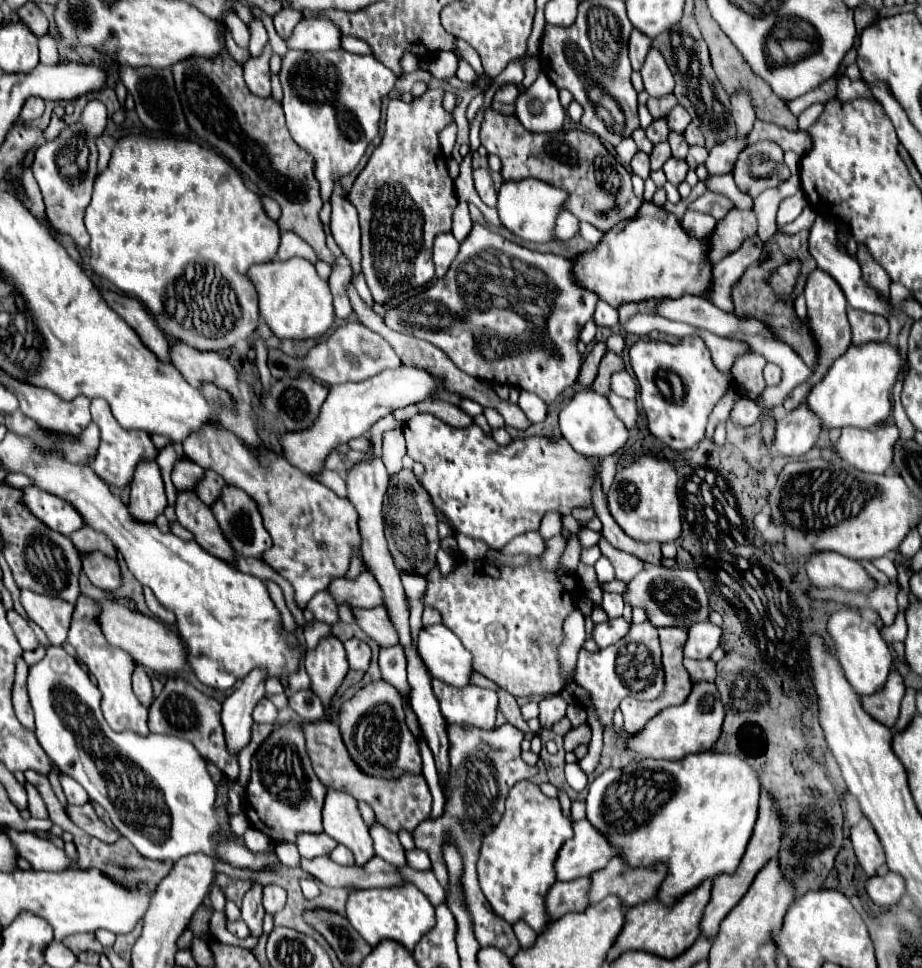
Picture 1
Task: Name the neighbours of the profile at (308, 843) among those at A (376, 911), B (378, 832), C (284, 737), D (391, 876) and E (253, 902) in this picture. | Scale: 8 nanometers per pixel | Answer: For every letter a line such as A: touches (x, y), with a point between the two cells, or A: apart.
A: apart
B: apart
C: touches (306, 832)
D: touches (315, 857)
E: apart

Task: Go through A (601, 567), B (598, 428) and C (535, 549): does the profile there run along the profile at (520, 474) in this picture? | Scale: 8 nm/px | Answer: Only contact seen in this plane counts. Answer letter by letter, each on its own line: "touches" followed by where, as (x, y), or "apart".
A: apart
B: touches (577, 451)
C: touches (517, 536)

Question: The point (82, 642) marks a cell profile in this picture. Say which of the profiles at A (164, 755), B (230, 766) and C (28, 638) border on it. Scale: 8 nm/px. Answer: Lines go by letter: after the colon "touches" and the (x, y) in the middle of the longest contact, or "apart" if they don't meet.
A: touches (101, 708)
B: touches (146, 721)
C: apart

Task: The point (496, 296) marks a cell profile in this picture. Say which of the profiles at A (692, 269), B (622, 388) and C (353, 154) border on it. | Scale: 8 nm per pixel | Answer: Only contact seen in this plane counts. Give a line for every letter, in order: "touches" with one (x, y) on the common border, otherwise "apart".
A: touches (579, 285)
B: apart
C: apart

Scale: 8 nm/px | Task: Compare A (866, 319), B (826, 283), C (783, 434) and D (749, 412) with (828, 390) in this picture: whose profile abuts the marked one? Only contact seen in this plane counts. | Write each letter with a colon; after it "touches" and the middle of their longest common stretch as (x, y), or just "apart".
A: touches (869, 341)
B: touches (825, 372)
C: touches (814, 415)
D: apart

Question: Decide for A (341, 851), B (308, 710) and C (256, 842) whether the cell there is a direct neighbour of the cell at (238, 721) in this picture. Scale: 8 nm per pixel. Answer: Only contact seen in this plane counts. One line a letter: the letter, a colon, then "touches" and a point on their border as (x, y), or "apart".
A: apart
B: apart
C: apart

